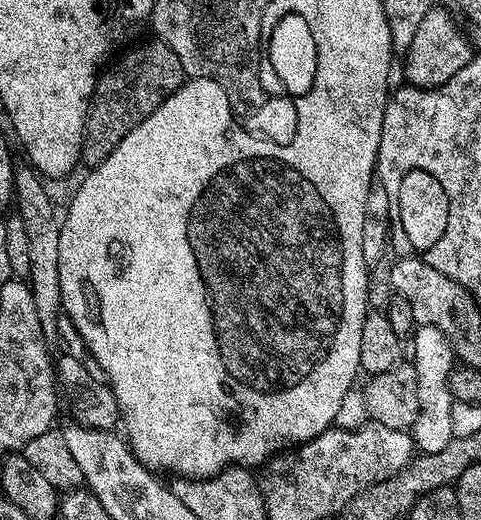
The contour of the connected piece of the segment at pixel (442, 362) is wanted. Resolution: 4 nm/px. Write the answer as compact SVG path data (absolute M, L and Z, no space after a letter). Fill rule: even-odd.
M417 326L411 336L412 356L410 362L418 373L418 405L420 415L412 423L410 434L415 450L420 453L438 453L446 449L454 438L450 425L450 409L454 402L450 393L448 378L454 366L454 352L451 346L442 344L442 336L437 327Z

